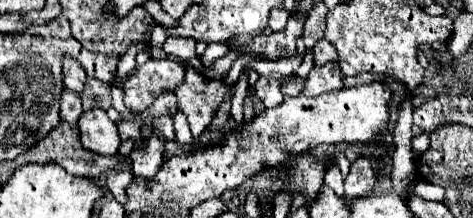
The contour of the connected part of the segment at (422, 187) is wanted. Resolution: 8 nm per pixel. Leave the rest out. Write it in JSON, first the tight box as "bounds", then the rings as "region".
{"bounds":[413,180,445,202],"region":[[[425,180],[415,182],[413,192],[419,194],[423,200],[435,200],[435,202],[441,202],[441,200],[445,198],[445,188],[443,188],[443,186],[429,184],[429,182],[425,182]]]}

